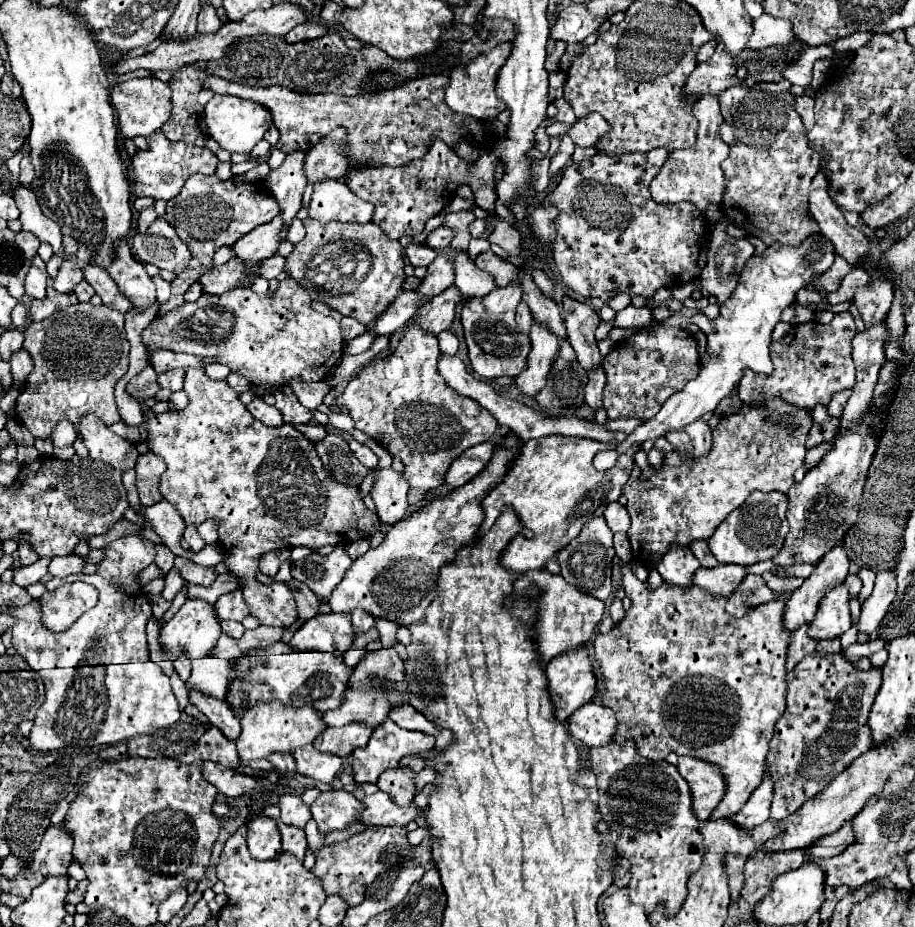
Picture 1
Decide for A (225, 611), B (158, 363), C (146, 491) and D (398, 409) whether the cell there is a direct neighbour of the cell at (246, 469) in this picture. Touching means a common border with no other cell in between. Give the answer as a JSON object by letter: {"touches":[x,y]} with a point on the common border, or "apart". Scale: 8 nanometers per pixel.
{"A":{"touches":[245,601]},"B":{"touches":[195,366]},"C":{"touches":[163,473]},"D":"apart"}

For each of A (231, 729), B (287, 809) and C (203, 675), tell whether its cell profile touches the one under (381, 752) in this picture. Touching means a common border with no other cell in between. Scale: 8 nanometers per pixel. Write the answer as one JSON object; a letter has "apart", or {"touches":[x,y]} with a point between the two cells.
{"A":"apart","B":"apart","C":"apart"}

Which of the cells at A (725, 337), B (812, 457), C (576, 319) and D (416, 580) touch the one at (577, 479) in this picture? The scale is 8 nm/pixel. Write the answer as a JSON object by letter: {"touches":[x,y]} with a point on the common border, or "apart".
{"A":{"touches":[616,462]},"B":"apart","C":"apart","D":{"touches":[493,488]}}

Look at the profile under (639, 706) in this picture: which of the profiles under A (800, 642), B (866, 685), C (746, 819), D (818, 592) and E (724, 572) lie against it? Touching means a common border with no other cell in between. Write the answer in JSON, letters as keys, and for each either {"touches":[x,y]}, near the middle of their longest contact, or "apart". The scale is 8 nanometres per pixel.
{"A":{"touches":[787,652]},"B":{"touches":[777,721]},"C":{"touches":[749,795]},"D":{"touches":[783,616]},"E":{"touches":[708,592]}}

